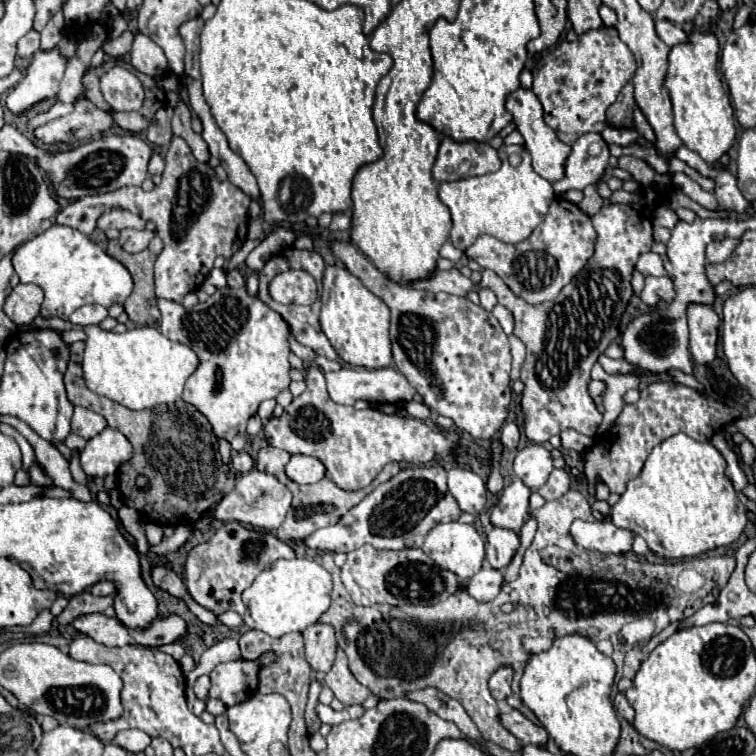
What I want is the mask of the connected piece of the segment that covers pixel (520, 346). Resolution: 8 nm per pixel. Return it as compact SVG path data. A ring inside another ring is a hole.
M510 335L510 345L512 345L512 373L510 373L510 377L512 377L512 381L516 381L520 377L520 367L524 363L526 351L524 351L524 343L514 335Z

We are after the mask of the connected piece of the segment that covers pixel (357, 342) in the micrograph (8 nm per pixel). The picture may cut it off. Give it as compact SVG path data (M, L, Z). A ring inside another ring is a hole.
M326 266L322 279L323 305L320 313L320 325L336 353L342 361L366 369L382 369L390 367L392 351L390 351L390 311L386 303L372 295L360 279L356 279L348 269L343 266ZM334 283L334 285L332 285Z

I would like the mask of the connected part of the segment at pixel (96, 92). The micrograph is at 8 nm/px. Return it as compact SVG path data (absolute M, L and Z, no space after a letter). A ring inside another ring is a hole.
M102 63L100 67L90 67L90 69L86 71L86 75L82 77L82 83L84 83L84 97L90 99L96 107L108 111L110 107L108 107L108 103L102 99L102 93L100 93L100 89L98 89L98 81L100 81L100 75L102 75L104 71L106 71L104 63Z

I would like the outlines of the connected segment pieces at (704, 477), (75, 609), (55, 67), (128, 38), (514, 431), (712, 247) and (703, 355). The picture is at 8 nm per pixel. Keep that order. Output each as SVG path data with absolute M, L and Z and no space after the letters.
M684 433L672 435L652 449L640 475L628 483L626 491L620 495L620 501L612 507L612 523L620 529L630 529L632 533L644 537L650 551L662 559L698 557L716 547L730 545L742 535L748 517L746 511L740 509L738 495L732 483L726 479L724 469L726 461L712 443L694 441Z
M84 591L84 593L72 595L68 607L66 607L56 619L58 619L58 623L68 625L68 623L72 623L72 619L76 619L78 615L102 613L102 611L104 611L106 607L110 607L112 603L114 603L114 597L112 597L112 595L108 595L108 597L94 597L90 591Z
M56 45L50 51L36 51L24 79L16 89L8 95L6 107L12 113L22 113L30 105L38 103L40 99L48 99L56 95L56 87L60 85L60 79L66 69L66 57L60 53L60 47Z
M126 31L118 39L112 39L112 41L104 43L104 51L108 55L112 55L112 57L122 57L122 55L126 55L130 51L130 45L132 45L132 33Z
M508 421L504 423L504 427L500 429L500 441L506 449L516 449L518 441L520 441L520 429L514 421Z
M722 239L722 241L712 241L706 247L706 259L710 263L724 263L732 251L736 249L736 245L740 243L740 239Z
M690 303L686 317L690 327L690 353L694 361L710 363L716 357L716 341L720 325L716 311L710 305Z

